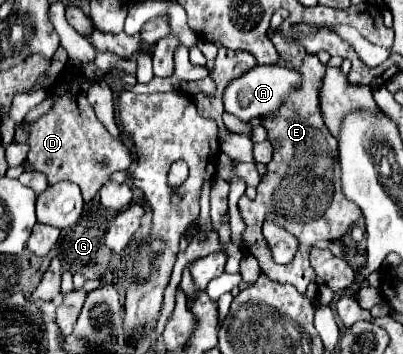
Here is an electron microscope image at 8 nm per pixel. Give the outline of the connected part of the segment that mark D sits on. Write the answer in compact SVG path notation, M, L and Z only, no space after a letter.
M64 69L56 81L48 87L50 95L54 95L54 105L48 113L40 115L32 125L24 121L16 127L16 143L28 143L28 163L32 169L46 175L50 185L60 181L74 181L80 185L84 201L92 201L100 187L108 181L108 177L116 171L124 171L134 163L132 149L114 139L100 119L94 113L94 107L88 103L86 93L94 85L94 77L86 77L82 71Z

